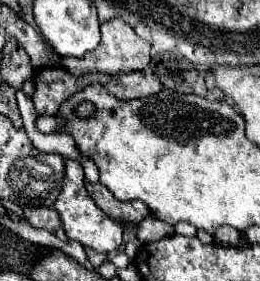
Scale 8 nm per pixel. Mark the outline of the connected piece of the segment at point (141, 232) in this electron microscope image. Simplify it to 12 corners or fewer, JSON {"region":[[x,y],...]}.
{"region":[[146,217],[136,225],[138,239],[150,243],[174,235],[174,227]]}

